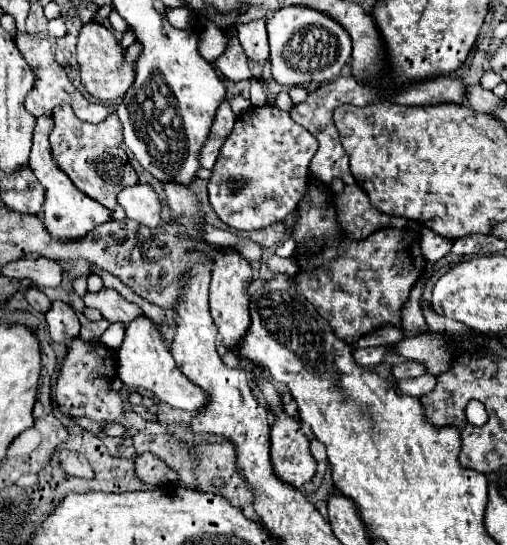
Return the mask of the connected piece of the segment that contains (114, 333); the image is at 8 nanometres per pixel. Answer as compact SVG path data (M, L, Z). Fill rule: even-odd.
M110 324L110 328L100 336L100 342L108 348L118 348L122 344L122 336L124 336L124 328L126 326L118 326L118 324Z

